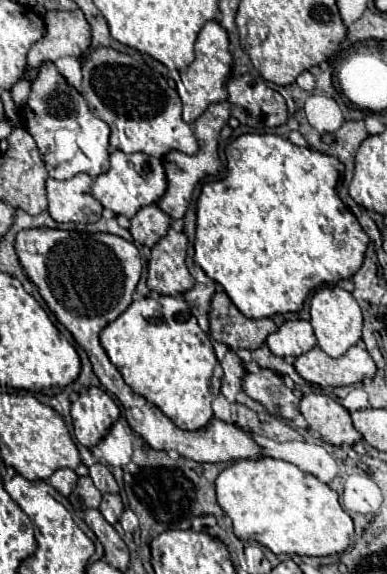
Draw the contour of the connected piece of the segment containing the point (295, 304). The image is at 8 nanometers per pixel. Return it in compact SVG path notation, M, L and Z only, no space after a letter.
M247 133L237 137L233 143L225 147L225 157L227 157L227 177L223 181L211 181L205 183L201 189L201 195L197 199L196 211L196 234L195 234L195 263L219 285L223 285L225 293L231 297L231 301L237 305L237 309L251 319L261 319L261 317L271 317L275 313L297 313L303 309L305 297L323 287L323 285L333 285L341 279L353 277L353 273L363 265L365 249L369 243L367 233L361 229L359 221L355 215L345 207L345 203L337 195L337 181L339 175L343 173L343 163L331 155L313 151L309 147L297 147L289 139L281 135L259 135L259 133Z

